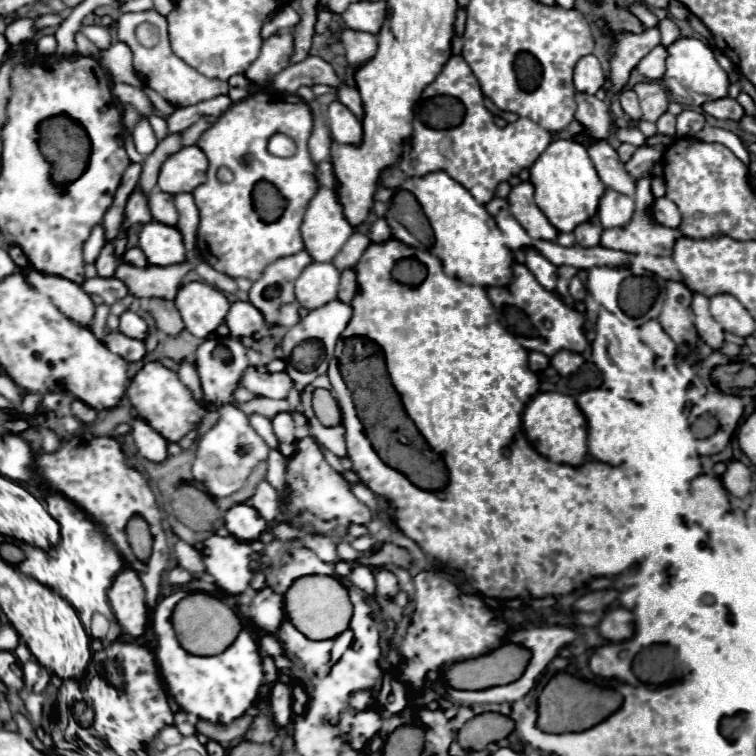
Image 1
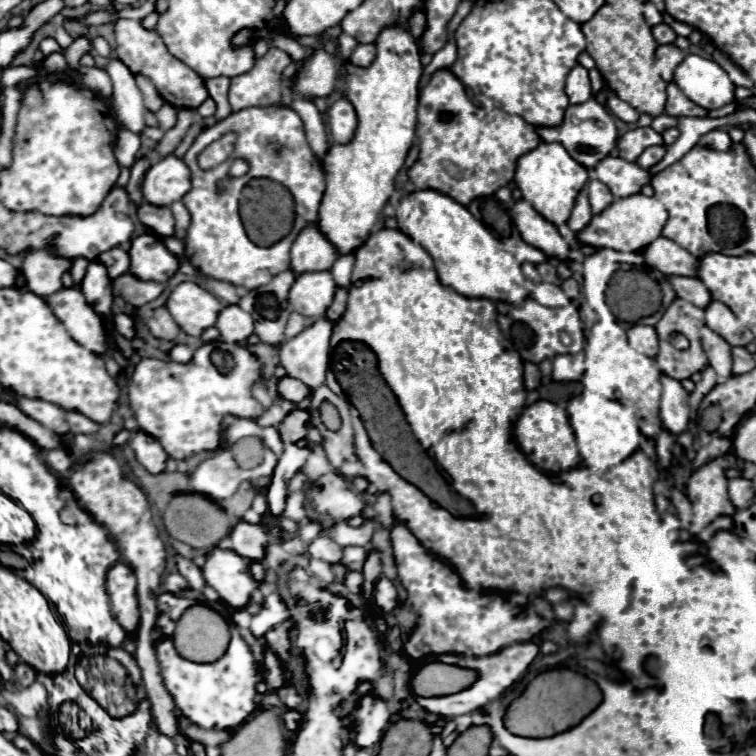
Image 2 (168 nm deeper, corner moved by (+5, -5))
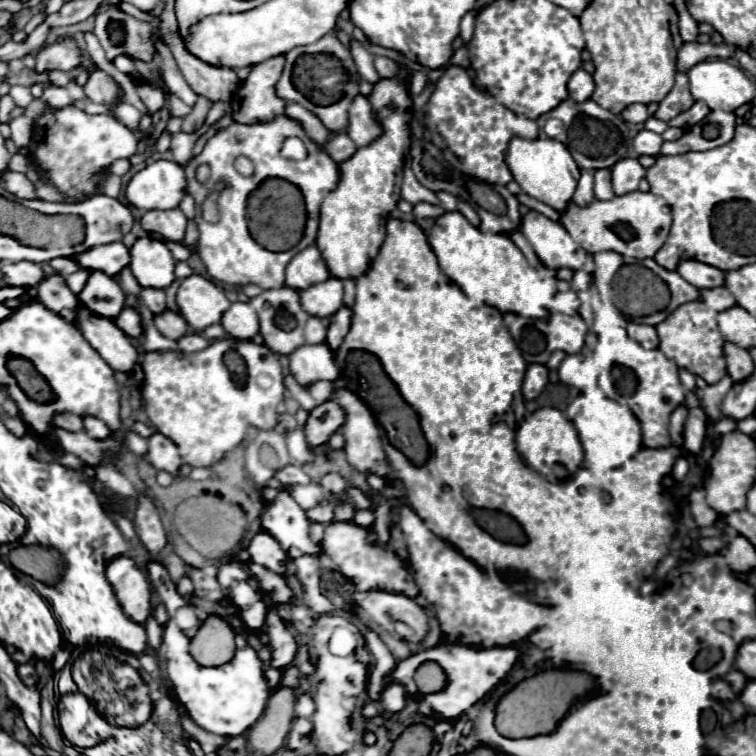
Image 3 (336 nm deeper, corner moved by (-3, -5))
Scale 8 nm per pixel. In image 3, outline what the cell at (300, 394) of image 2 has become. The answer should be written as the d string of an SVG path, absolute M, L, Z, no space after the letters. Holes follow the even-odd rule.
M313 382L313 384L309 384L307 386L307 390L309 390L309 394L317 400L317 402L325 402L325 400L329 400L331 396L333 396L333 384L331 382Z

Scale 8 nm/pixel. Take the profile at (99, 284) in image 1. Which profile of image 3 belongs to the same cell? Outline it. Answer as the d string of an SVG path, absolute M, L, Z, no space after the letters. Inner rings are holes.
M57 258L57 260L51 262L51 266L53 266L59 274L65 274L65 276L69 276L69 274L73 274L73 272L79 270L79 264L77 264L73 258Z

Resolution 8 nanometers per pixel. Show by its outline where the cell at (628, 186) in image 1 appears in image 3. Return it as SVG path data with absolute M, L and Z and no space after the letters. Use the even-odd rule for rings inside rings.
M623 158L611 168L611 176L613 176L615 194L623 196L639 188L641 178L645 176L645 168L639 164L637 158Z

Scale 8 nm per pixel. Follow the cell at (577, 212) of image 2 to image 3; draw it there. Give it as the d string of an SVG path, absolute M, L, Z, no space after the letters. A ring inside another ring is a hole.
M581 170L581 180L577 184L573 202L583 208L583 206L589 206L593 200L595 200L595 196L593 196L593 174Z

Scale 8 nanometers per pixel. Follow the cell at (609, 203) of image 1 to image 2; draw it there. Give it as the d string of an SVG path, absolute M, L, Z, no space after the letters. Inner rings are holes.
M591 180L587 184L587 194L589 194L589 204L593 214L599 214L613 202L613 194L609 194L609 188L599 180Z

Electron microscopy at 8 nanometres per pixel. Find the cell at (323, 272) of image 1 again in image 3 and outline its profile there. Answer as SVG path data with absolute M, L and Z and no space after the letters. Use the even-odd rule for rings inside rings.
M329 276L325 282L309 286L301 292L301 306L307 314L329 318L343 306L343 284L339 278Z

